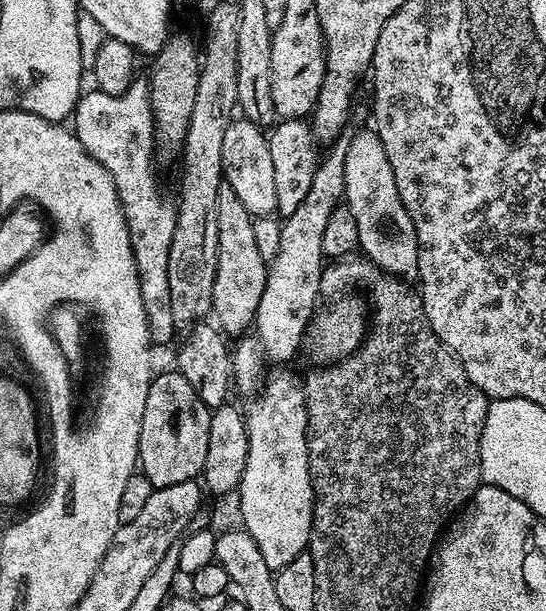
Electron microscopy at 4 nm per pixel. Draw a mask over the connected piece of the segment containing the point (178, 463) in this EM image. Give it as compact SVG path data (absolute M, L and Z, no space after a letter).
M178 371L152 376L149 395L145 399L145 415L141 415L138 468L152 489L173 487L173 483L194 481L205 467L212 410L201 403L201 395L193 391L189 379Z

